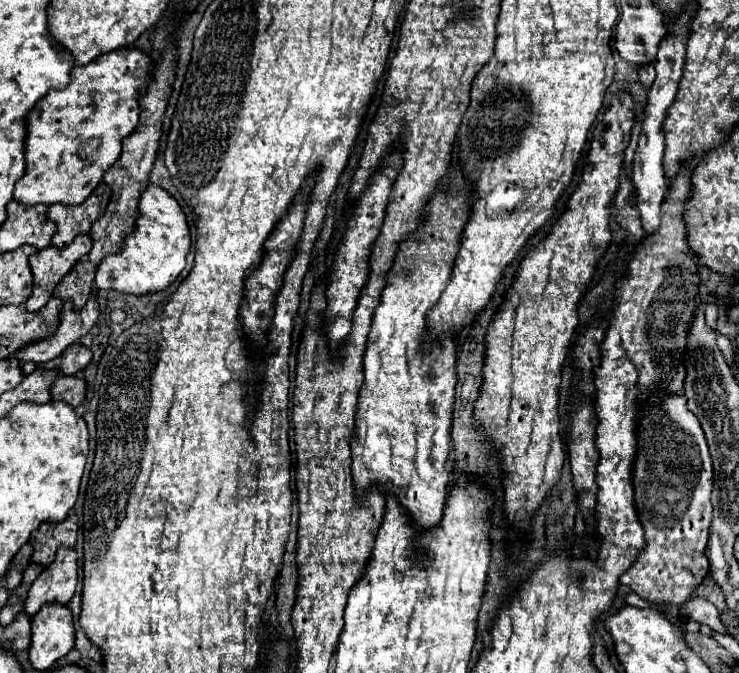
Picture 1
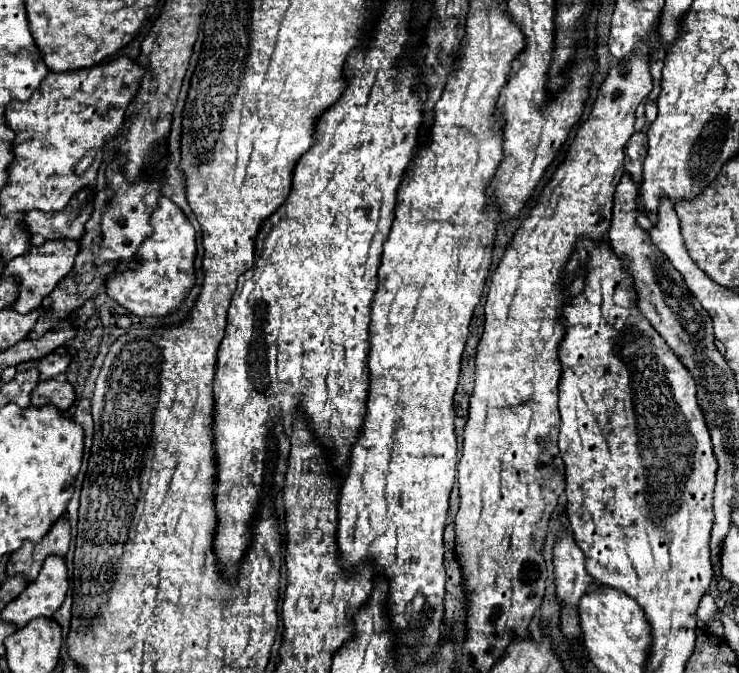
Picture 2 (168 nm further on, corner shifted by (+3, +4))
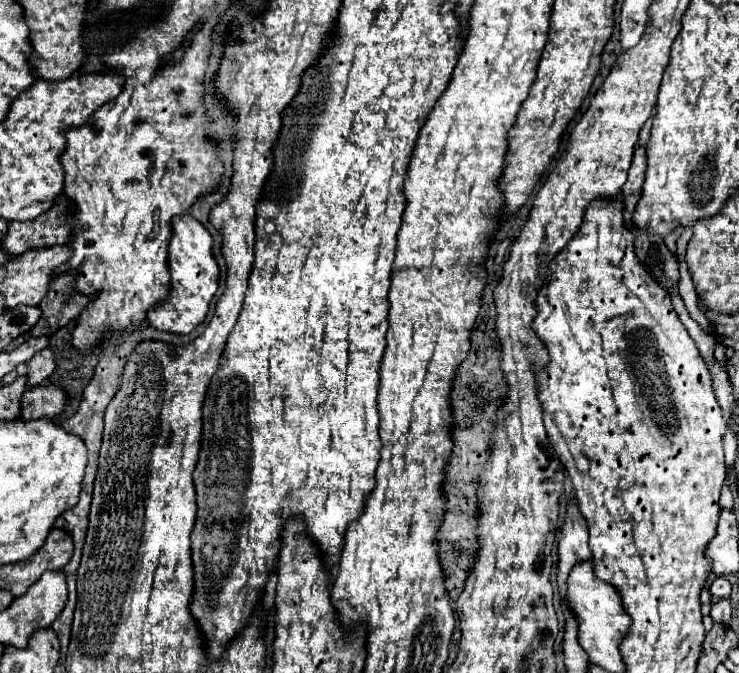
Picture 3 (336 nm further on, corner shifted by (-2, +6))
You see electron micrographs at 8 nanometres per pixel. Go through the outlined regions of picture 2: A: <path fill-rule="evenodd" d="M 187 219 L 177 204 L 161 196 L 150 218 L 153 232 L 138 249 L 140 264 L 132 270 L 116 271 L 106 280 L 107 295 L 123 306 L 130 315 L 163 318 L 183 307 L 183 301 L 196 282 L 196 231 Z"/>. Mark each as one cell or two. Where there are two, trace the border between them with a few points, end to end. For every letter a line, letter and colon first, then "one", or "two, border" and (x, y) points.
A: one

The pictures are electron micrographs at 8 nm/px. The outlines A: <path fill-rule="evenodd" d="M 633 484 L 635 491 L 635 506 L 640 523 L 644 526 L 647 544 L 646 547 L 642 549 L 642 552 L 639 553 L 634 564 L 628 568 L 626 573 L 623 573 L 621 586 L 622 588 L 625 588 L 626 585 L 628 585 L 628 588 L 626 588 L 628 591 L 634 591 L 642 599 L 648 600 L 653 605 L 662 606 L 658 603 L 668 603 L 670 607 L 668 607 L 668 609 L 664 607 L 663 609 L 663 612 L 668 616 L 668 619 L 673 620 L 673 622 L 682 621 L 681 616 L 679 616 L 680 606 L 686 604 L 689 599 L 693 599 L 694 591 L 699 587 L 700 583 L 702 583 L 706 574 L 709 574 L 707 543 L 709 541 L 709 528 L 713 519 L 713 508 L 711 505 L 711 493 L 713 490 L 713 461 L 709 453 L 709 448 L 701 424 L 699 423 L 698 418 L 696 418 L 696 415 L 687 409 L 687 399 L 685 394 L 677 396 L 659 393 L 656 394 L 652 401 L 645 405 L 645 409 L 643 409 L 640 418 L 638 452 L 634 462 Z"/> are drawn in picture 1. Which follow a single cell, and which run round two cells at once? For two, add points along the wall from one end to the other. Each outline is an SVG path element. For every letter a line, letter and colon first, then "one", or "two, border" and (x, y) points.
A: one

